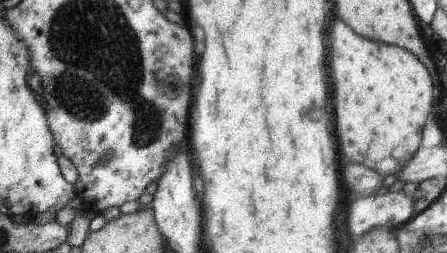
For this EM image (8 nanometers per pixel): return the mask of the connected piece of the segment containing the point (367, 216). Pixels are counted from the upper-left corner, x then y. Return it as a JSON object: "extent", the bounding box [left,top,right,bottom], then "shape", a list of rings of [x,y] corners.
{"extent":[346,186,414,237],"shape":[[[396,186],[383,195],[360,196],[350,201],[346,209],[348,231],[357,237],[376,226],[395,230],[414,213],[412,194],[406,195]]]}

